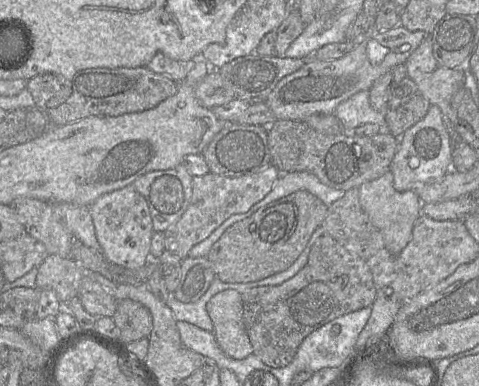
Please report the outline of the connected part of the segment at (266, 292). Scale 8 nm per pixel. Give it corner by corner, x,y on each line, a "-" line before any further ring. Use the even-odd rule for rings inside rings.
322,235
311,248
306,265
295,276
280,285
256,287
242,294
243,322
253,354
267,366
285,367
310,333
337,317
372,307
376,297
373,276
366,260
350,253
329,235

